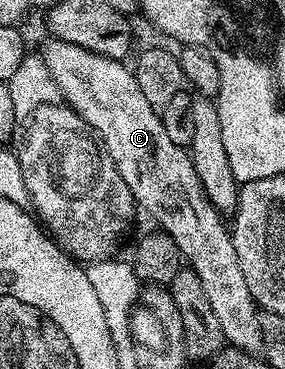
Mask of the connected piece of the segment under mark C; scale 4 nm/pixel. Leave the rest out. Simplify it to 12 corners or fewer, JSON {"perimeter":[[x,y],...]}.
{"perimeter":[[40,56],[235,350],[262,348],[231,230],[125,62]]}

